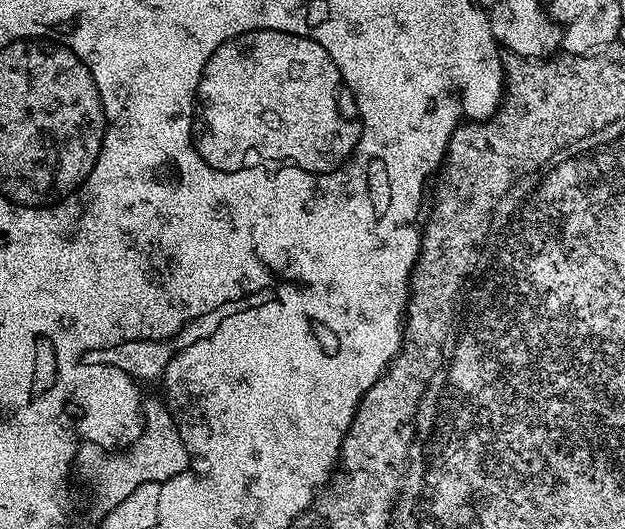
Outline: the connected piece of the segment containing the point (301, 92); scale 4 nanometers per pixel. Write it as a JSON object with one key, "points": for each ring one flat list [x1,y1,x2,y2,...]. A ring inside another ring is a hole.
{"points":[[252,30,246,34,240,34,236,40,224,42,213,53,211,72,207,72,199,80,199,88,193,107,193,146,199,152,201,159,216,170,235,172,262,164,280,164,294,166,309,174,327,174,329,171,337,169,338,166,345,165,345,161,349,159,349,155,357,147,357,141,360,138,361,117,357,115,357,102,347,88,339,68,335,68,335,60,331,60,329,53,310,38,295,36,291,32,279,32,278,30]]}

